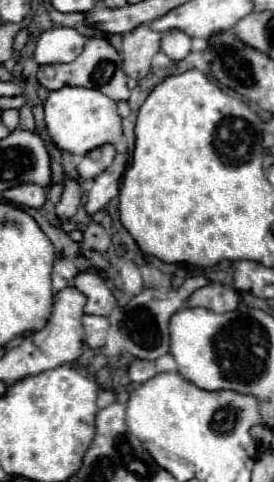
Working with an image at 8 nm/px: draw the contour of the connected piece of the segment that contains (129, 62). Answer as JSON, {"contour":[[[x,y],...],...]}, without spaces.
{"contour":[[[147,24],[123,36],[123,70],[129,78],[141,80],[151,70],[151,58],[159,52],[161,34]]]}

